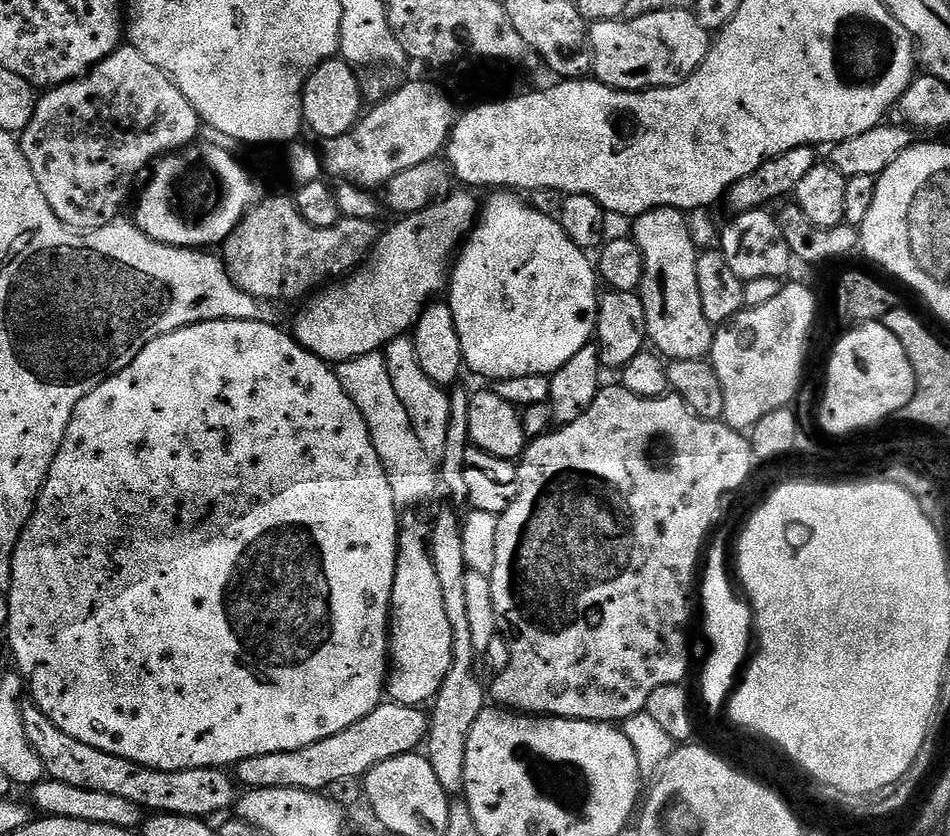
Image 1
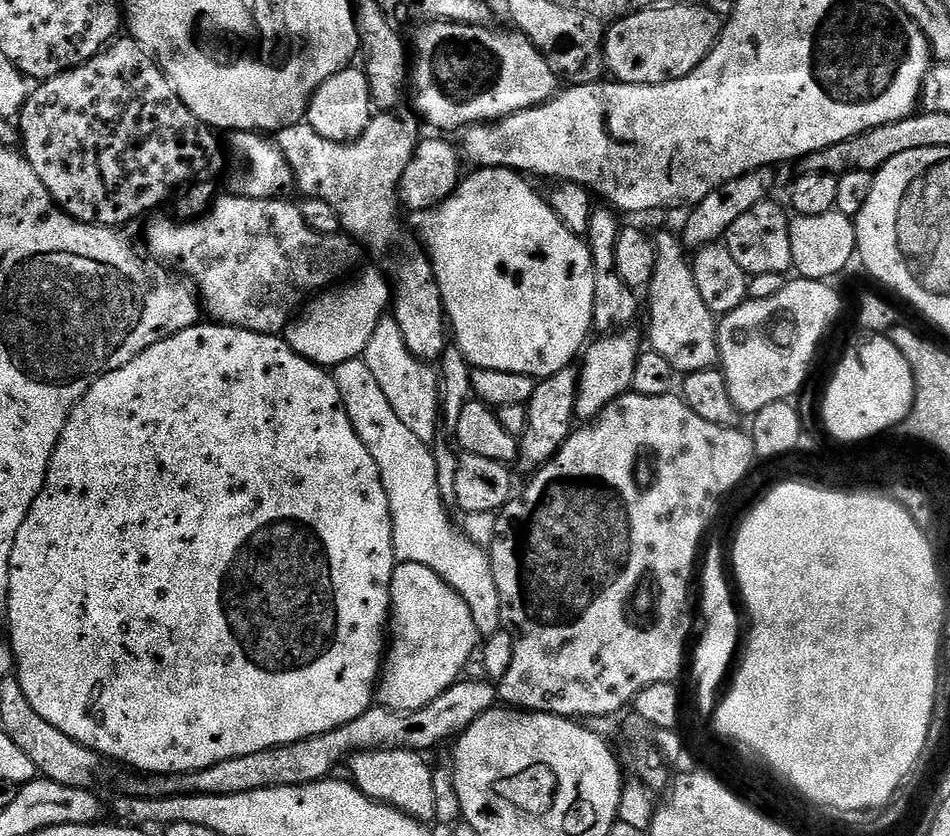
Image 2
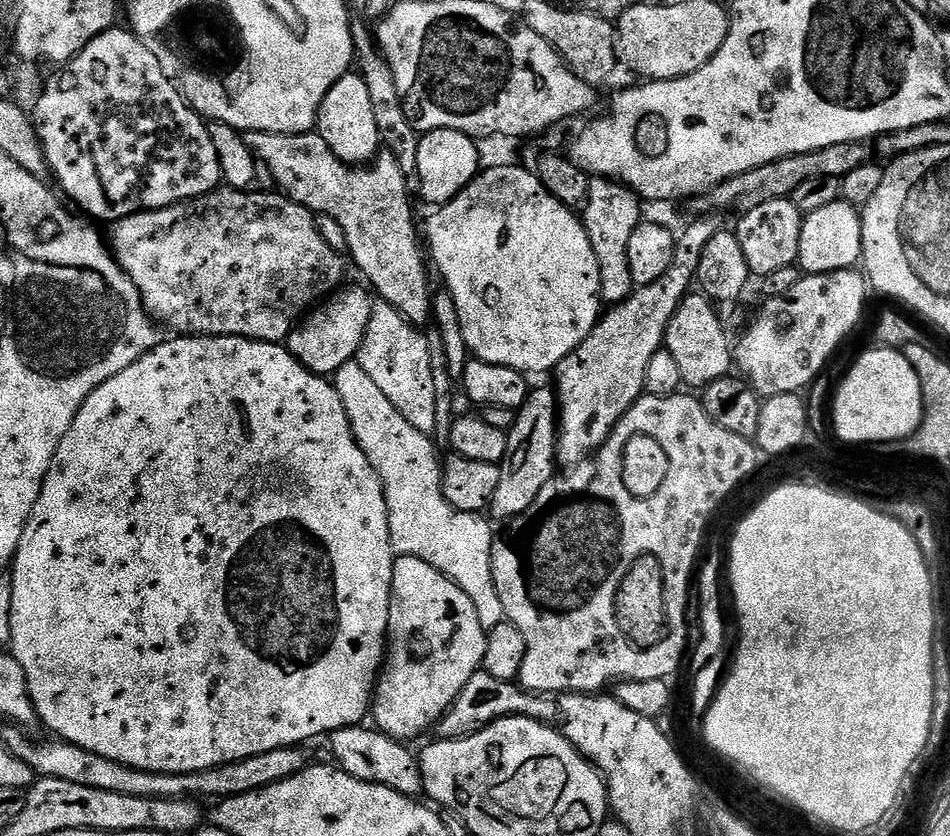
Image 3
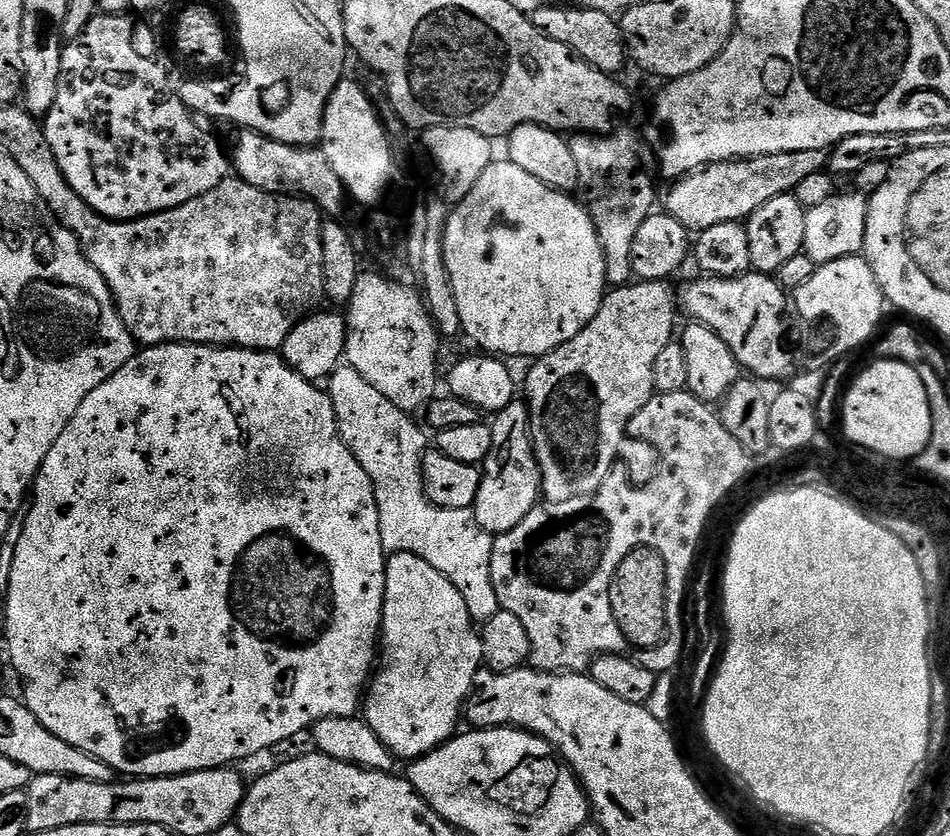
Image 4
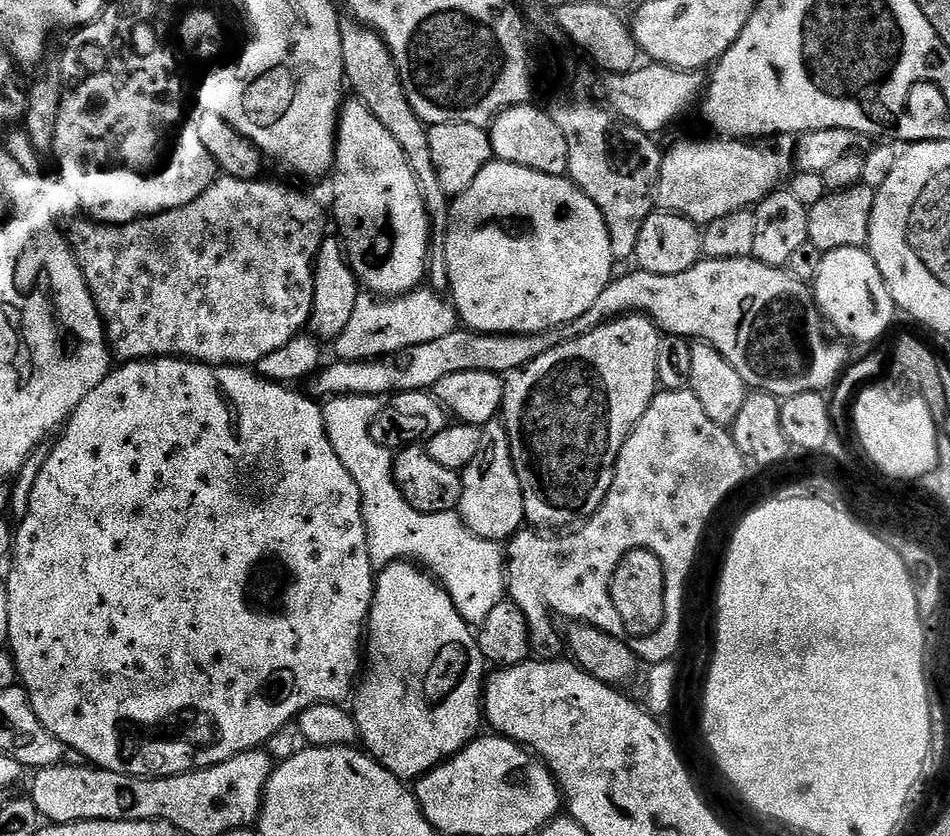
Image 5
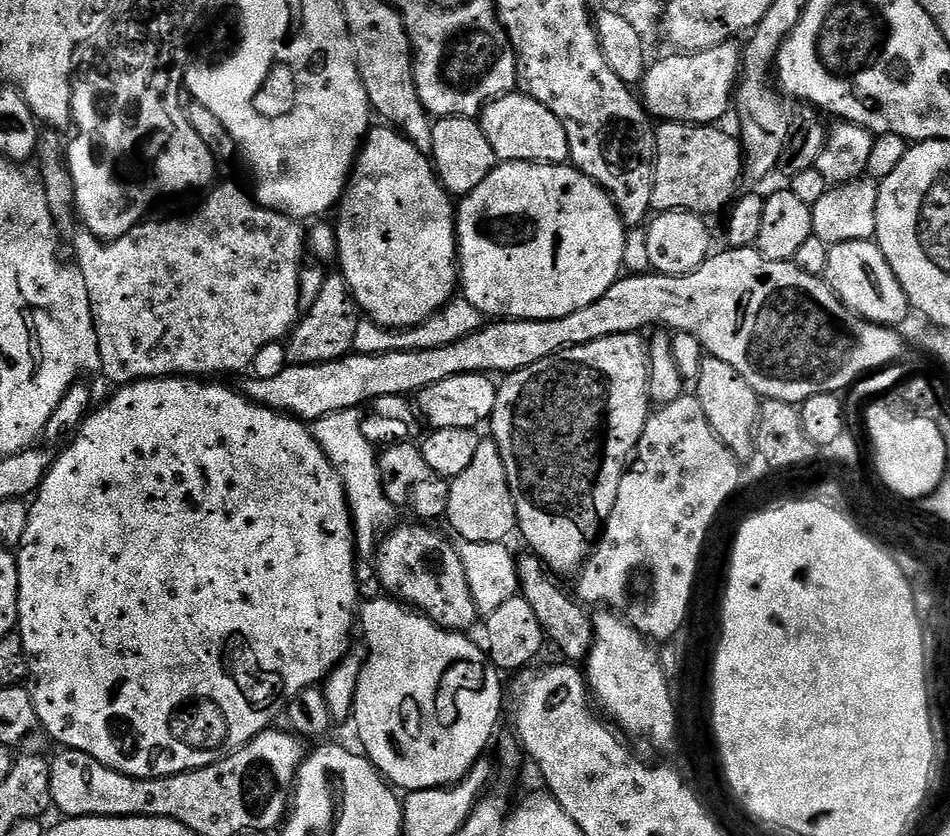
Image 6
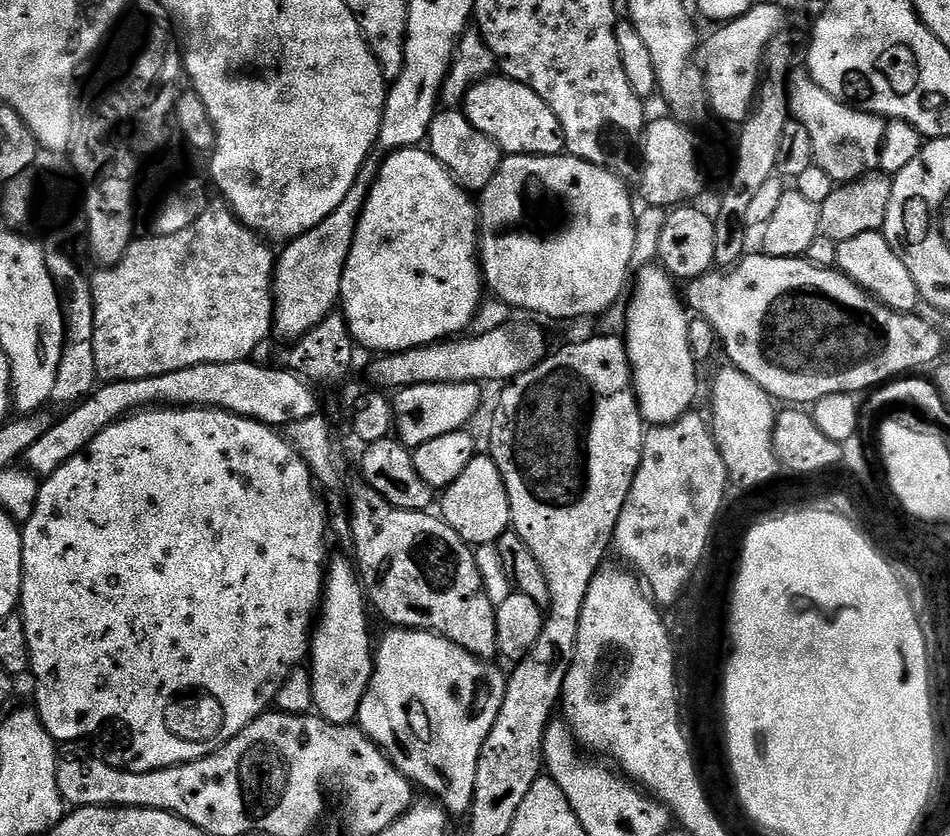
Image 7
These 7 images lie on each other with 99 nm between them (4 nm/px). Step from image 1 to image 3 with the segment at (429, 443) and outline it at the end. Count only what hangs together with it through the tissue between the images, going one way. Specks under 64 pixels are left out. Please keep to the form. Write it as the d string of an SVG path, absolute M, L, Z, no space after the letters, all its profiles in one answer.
M377 299L372 305L370 322L366 325L366 334L362 346L356 351L357 364L366 370L366 374L390 398L390 403L414 430L432 434L437 417L437 399L434 398L433 371L430 368L430 355L427 350L427 338L417 325L410 323L394 306Z

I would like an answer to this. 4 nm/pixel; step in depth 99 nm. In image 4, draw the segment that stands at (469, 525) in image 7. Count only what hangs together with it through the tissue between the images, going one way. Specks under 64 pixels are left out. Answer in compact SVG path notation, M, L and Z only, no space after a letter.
M515 398L508 406L495 413L491 421L492 441L490 454L486 454L478 496L474 505L476 521L482 530L491 532L493 537L514 530L530 510L538 507L541 499L540 468L532 449L532 437L528 434L528 405L523 399Z

